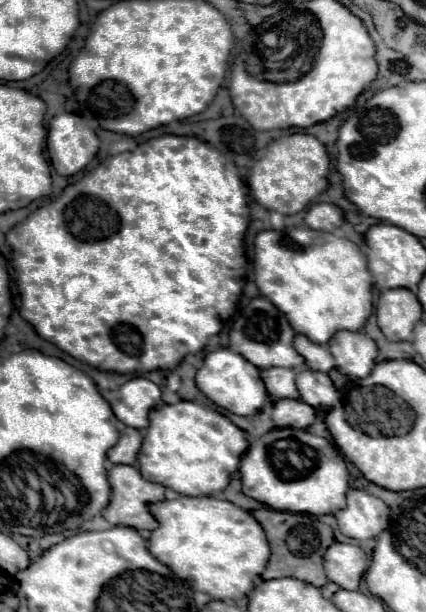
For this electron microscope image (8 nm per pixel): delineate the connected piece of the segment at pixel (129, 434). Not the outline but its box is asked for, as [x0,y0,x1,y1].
[107,428,141,464]

